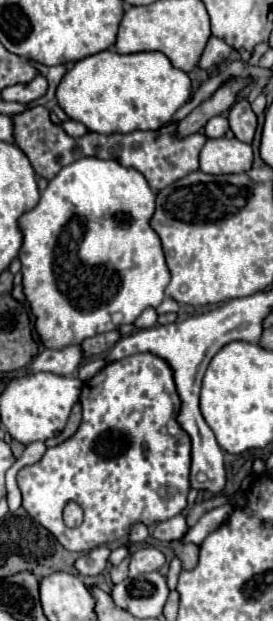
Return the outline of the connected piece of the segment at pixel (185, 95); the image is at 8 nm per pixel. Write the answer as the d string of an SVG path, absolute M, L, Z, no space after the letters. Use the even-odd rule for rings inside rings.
M102 50L98 54L78 60L62 78L56 88L56 100L68 118L82 122L90 132L100 134L128 134L136 130L156 130L170 122L174 112L190 98L190 78L186 72L172 66L162 52L136 52L118 54L116 50Z

